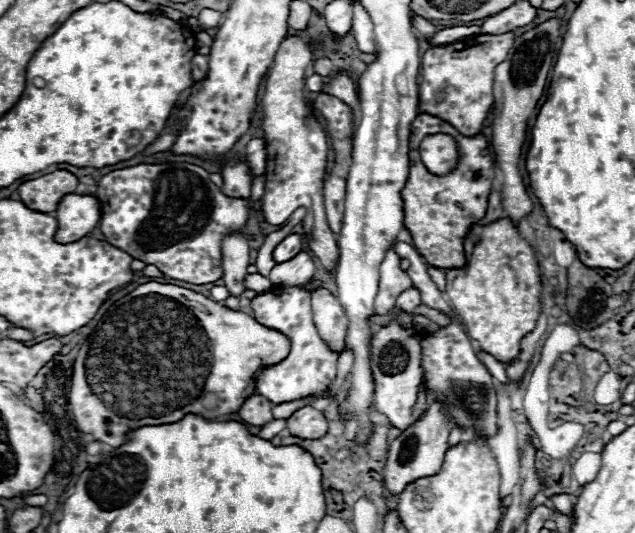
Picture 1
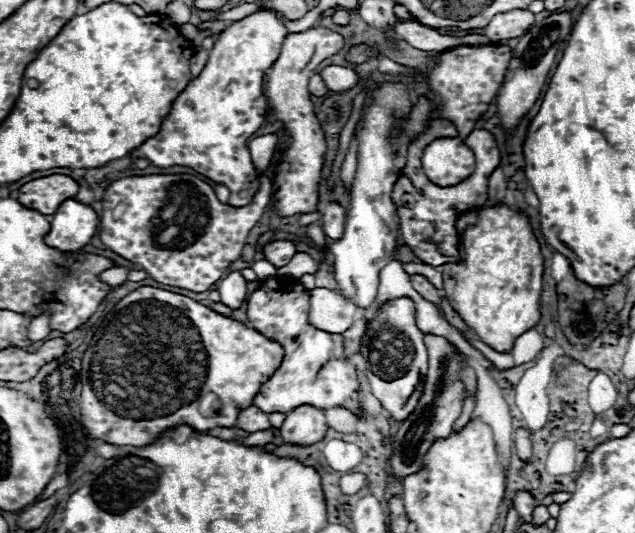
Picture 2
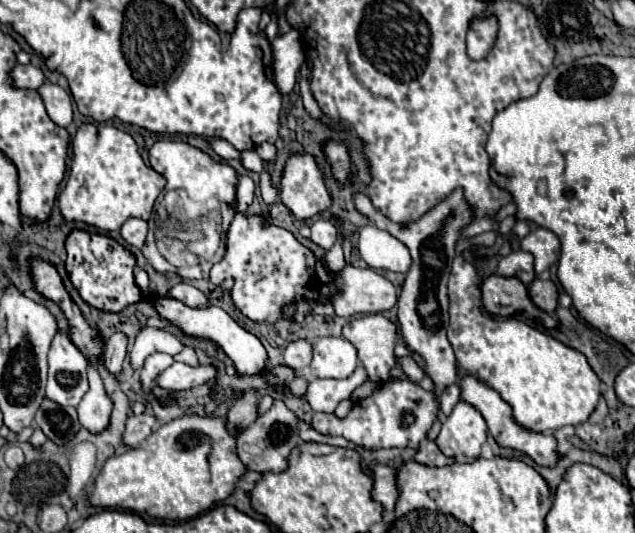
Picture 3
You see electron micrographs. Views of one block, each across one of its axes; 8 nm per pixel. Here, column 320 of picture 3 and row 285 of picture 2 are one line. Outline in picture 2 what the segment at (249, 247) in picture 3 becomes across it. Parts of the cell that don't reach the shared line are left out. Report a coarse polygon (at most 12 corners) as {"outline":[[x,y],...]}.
{"outline":[[268,278],[248,298],[252,328],[284,344],[254,396],[358,414],[344,338],[308,322],[310,296]]}

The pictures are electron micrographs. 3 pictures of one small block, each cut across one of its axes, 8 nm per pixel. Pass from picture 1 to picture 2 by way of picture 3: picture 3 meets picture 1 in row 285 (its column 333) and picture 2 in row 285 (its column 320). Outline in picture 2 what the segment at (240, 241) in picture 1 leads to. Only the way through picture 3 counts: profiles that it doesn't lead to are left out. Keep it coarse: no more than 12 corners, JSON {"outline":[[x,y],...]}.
{"outline":[[240,270],[218,286],[220,302],[238,308],[248,298],[248,282]]}

